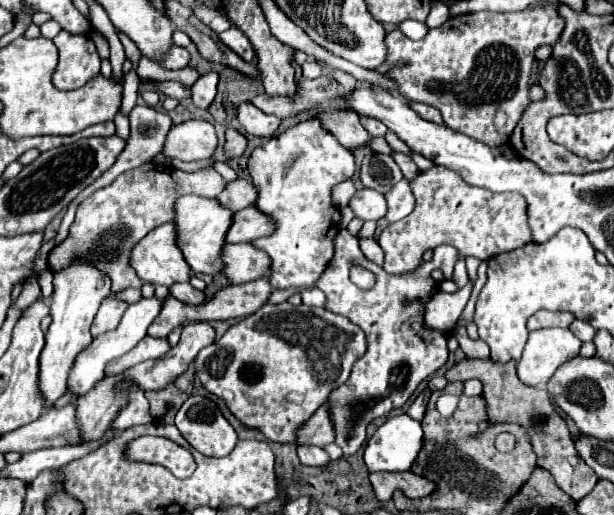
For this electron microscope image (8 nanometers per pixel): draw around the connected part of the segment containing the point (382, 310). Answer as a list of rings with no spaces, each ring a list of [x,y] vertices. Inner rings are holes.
[[[347,228],[339,230],[333,244],[335,254],[315,286],[327,296],[325,308],[339,308],[339,314],[351,318],[353,322],[361,322],[361,328],[367,336],[367,350],[353,364],[351,376],[327,398],[329,418],[335,428],[335,444],[343,450],[345,456],[351,456],[363,446],[365,430],[371,420],[385,416],[397,406],[403,406],[417,390],[417,386],[447,362],[449,330],[439,332],[437,328],[429,328],[425,324],[425,304],[439,290],[439,284],[429,280],[429,272],[433,268],[441,268],[445,280],[453,280],[453,266],[459,252],[451,246],[437,246],[429,262],[421,262],[413,272],[393,276],[365,258],[357,238],[351,236]],[[351,264],[369,268],[377,276],[373,290],[365,292],[349,280]]]

